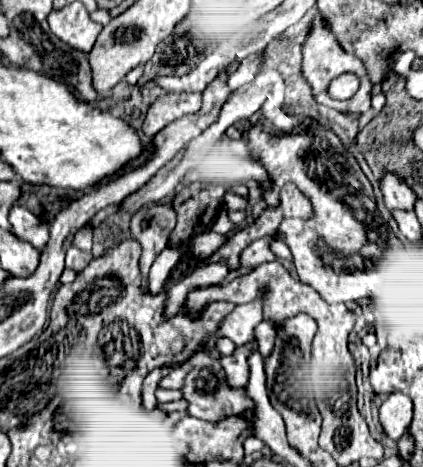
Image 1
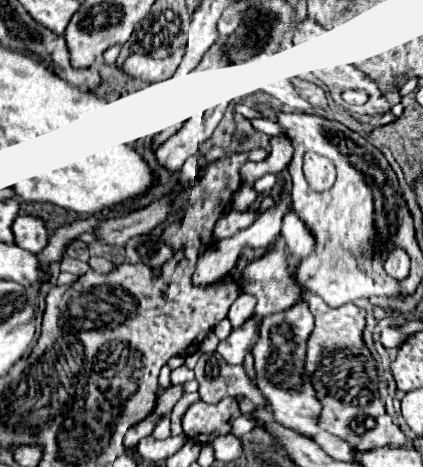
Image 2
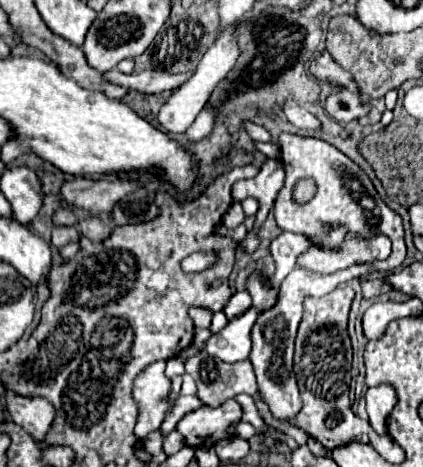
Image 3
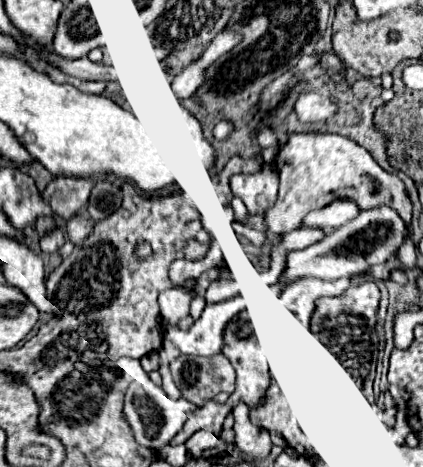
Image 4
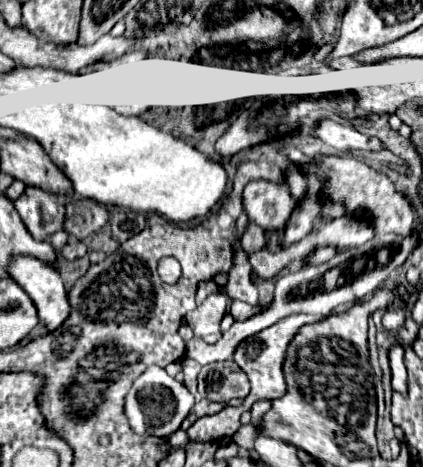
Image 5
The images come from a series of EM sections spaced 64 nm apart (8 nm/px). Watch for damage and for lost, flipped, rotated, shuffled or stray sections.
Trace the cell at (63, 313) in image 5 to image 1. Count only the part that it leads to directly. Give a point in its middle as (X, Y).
(20, 259)

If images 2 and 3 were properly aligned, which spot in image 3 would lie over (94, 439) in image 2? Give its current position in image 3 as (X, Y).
(95, 407)

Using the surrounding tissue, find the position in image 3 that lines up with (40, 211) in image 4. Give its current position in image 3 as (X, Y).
(50, 203)

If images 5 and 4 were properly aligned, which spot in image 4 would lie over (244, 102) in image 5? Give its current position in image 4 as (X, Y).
(255, 79)

